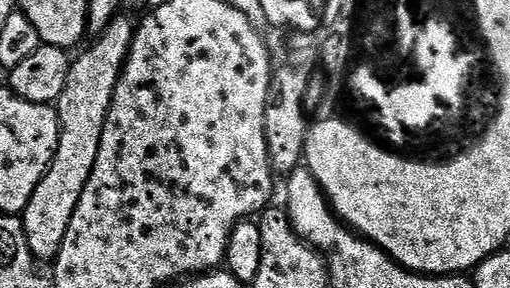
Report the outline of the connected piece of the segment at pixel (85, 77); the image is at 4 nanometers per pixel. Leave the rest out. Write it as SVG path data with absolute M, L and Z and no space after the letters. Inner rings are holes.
M126 16L117 17L94 39L95 43L80 58L76 57L72 61L67 87L57 103L59 143L55 159L51 161L51 167L45 172L41 184L37 184L37 192L33 192L21 215L27 243L36 259L53 260L59 254L69 220L77 208L77 200L81 200L81 192L85 184L89 184L93 164L97 164L97 152L109 104L113 100L119 78L123 75L123 66L131 55L136 29L134 21L131 23Z

